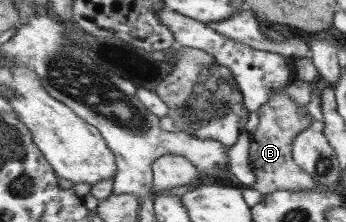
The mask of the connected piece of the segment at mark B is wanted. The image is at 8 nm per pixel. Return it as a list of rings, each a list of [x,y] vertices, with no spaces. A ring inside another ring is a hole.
[[[275,90],[269,102],[263,104],[258,110],[259,128],[249,134],[249,167],[255,174],[255,182],[251,186],[257,190],[263,198],[280,190],[306,191],[316,189],[319,184],[315,182],[313,175],[303,170],[293,156],[293,141],[301,131],[307,127],[314,127],[313,120],[308,113],[306,106],[299,106],[287,92]]]

